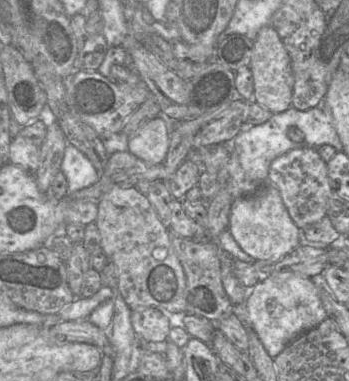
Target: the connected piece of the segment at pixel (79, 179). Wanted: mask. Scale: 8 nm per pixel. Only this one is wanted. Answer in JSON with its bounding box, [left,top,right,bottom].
[61,144,99,194]

